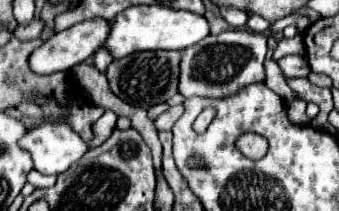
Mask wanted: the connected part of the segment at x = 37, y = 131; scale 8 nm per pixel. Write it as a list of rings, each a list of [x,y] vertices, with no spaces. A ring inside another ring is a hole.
[[[44,121],[26,131],[18,141],[20,149],[28,151],[34,169],[44,175],[60,175],[72,167],[86,151],[88,145],[68,123]]]

